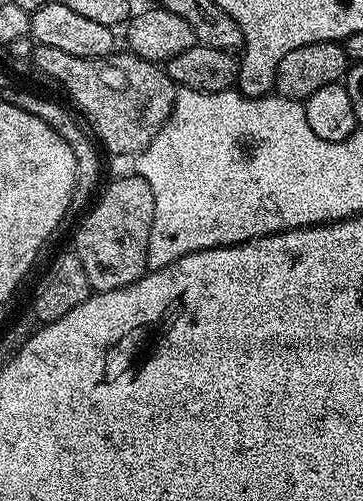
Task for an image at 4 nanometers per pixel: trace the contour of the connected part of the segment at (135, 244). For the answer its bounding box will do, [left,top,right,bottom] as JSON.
[73,174,153,292]

